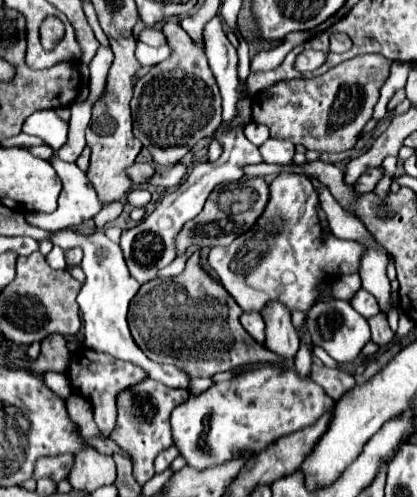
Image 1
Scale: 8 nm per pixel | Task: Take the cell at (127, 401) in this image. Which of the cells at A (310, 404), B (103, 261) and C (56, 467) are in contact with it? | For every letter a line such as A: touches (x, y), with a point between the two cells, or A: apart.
A: touches (169, 418)
B: touches (166, 384)
C: apart

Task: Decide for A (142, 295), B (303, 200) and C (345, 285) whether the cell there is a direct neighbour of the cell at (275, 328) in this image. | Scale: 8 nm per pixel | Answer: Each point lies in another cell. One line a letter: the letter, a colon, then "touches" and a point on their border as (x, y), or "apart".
A: touches (275, 353)
B: touches (280, 302)
C: apart

